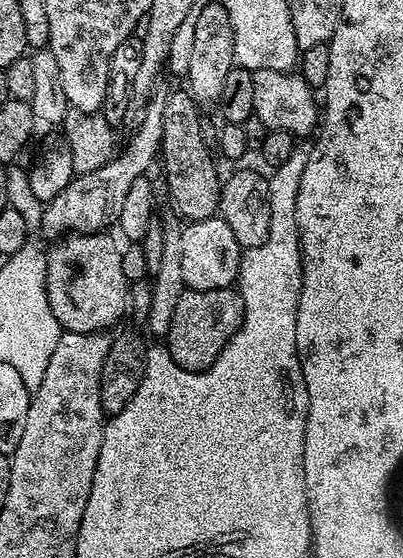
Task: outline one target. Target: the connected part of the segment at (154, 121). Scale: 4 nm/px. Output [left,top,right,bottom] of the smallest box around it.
[41,93,166,237]

